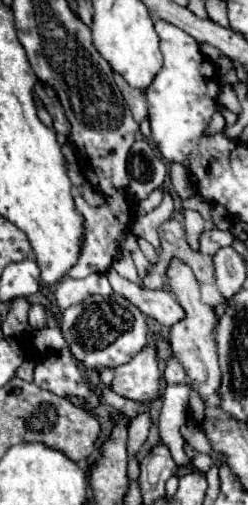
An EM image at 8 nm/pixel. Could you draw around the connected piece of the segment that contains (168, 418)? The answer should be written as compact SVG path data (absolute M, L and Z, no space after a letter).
M189 383L183 385L167 385L163 393L163 409L159 419L161 441L169 447L173 461L181 467L189 463L189 457L183 451L181 427L187 423L187 401L189 401Z

